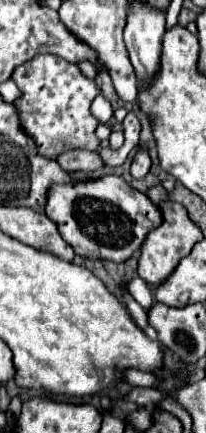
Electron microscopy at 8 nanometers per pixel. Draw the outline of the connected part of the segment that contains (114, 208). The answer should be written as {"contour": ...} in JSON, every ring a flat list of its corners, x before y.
{"contour":[[104,175,100,179,78,181,74,185,56,185,50,191,46,215,58,225,60,235,72,245,76,255,116,263,138,253,146,235,162,225,160,207,118,175]]}

